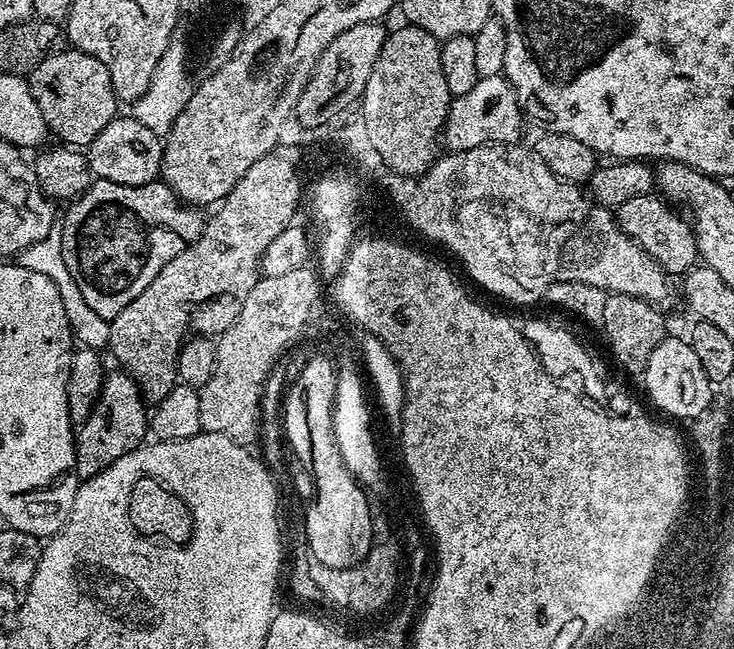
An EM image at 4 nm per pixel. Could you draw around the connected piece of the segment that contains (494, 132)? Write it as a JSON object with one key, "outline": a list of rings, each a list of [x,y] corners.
{"outline":[[[504,75],[482,77],[477,80],[474,90],[462,96],[451,97],[448,117],[444,119],[442,144],[449,153],[465,152],[483,148],[486,144],[515,145],[520,131],[526,125],[526,117],[520,110],[520,103]]]}

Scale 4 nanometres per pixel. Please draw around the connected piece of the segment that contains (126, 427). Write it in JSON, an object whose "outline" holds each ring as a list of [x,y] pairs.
{"outline":[[[109,371],[105,375],[104,385],[100,387],[100,397],[93,404],[91,414],[82,421],[74,436],[76,475],[81,478],[87,478],[106,470],[106,466],[118,462],[122,454],[133,452],[145,443],[150,432],[150,412],[146,407],[140,387],[127,372],[115,371]]]}

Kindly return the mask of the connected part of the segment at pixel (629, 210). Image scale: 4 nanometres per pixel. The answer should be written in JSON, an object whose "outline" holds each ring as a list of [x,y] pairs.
{"outline":[[[656,194],[630,198],[630,202],[622,202],[622,206],[614,212],[624,233],[634,243],[640,244],[642,250],[646,250],[646,254],[650,254],[650,258],[654,258],[654,262],[658,262],[672,278],[683,277],[698,264],[696,233],[691,223],[679,214],[681,215],[673,205]]]}

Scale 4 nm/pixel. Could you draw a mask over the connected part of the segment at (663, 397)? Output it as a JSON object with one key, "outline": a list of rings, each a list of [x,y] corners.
{"outline":[[[669,334],[662,342],[658,342],[658,346],[650,354],[650,362],[644,367],[642,379],[644,379],[644,388],[648,391],[653,406],[661,408],[668,416],[677,416],[680,420],[692,422],[714,404],[714,399],[712,399],[713,380],[708,377],[706,370],[702,370],[702,362],[698,359],[698,354],[694,354],[691,343],[687,339],[679,340],[675,334]]]}

